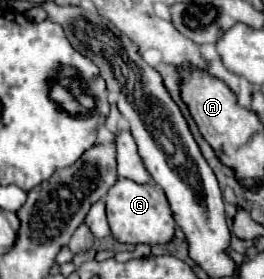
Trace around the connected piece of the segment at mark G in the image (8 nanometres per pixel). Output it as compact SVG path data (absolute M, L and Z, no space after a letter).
M130 179L116 181L114 187L104 197L106 203L106 215L112 229L112 235L120 243L146 243L146 245L162 245L168 243L174 237L174 221L168 207L168 199L164 197L164 191L158 189L154 183L138 185Z

